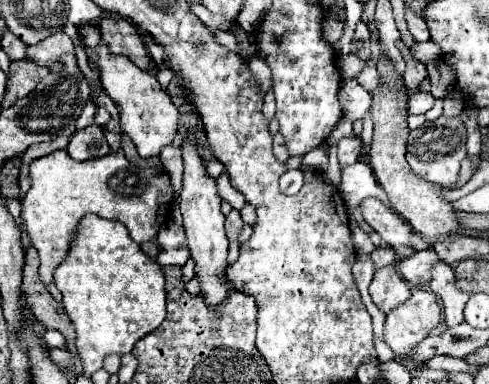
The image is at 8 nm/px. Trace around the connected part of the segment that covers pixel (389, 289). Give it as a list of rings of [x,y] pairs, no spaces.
[[[388,265],[384,269],[378,269],[374,273],[374,279],[370,283],[370,297],[374,305],[384,311],[386,315],[398,307],[404,299],[408,299],[412,293],[410,285],[400,277],[394,265]]]

